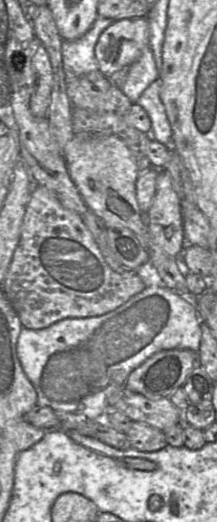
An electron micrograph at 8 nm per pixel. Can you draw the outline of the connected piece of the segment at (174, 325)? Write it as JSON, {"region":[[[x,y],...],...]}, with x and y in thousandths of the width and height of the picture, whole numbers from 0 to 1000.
{"region":[[[691,548],[567,584],[470,603],[295,609],[180,632],[101,626],[74,674],[111,715],[166,749],[171,776],[429,805],[484,795],[493,745],[571,738],[604,711],[714,676],[770,669],[876,669],[912,676],[926,651],[922,619],[899,580],[857,565],[760,548]]]}

